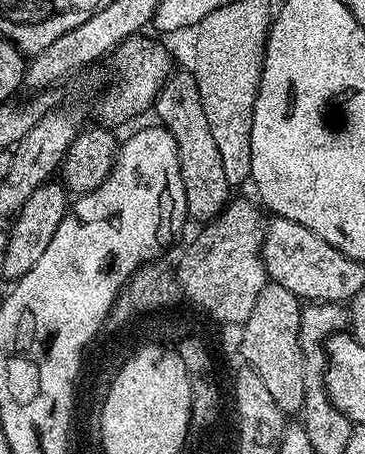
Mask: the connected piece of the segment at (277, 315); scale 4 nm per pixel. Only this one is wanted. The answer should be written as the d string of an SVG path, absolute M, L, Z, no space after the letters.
M267 283L252 306L245 325L240 329L240 346L244 360L260 375L261 381L276 399L283 415L301 414L304 403L304 359L300 347L300 315L303 302L292 291Z

